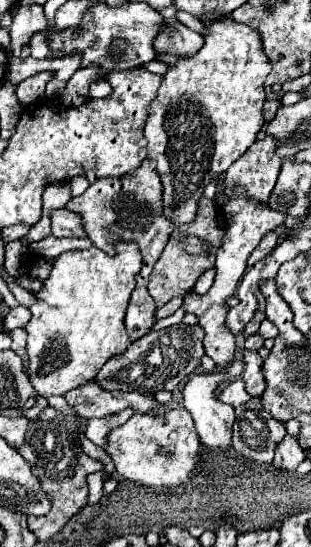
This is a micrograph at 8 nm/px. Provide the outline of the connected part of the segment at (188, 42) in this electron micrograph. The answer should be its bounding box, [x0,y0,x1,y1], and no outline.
[153,19,203,57]

